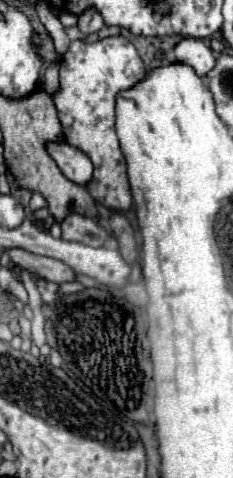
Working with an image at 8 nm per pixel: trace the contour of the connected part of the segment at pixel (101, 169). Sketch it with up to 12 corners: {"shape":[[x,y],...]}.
{"shape":[[121,35],[73,41],[53,101],[95,167],[87,191],[127,211],[115,95],[145,77]]}

